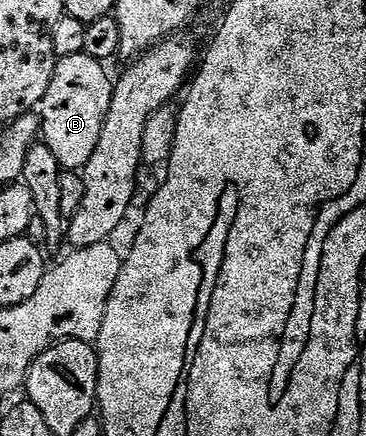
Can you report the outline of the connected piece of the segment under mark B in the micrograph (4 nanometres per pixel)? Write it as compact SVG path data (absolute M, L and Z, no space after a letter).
M86 52L60 57L51 86L47 86L47 94L43 94L39 105L41 136L62 169L84 169L91 154L95 154L95 146L99 146L99 134L103 134L103 122L111 106L114 86L105 68L102 61L91 58Z

